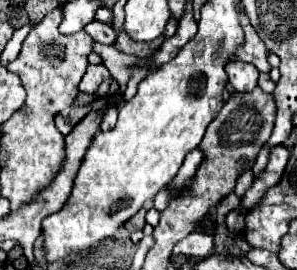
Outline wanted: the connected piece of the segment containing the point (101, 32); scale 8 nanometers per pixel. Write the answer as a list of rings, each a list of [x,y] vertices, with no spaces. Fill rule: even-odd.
[[[98,20],[86,24],[84,30],[86,30],[86,34],[90,34],[90,38],[94,42],[100,42],[100,44],[114,44],[114,40],[116,40],[114,28],[110,24],[104,24],[104,22],[98,22]]]

